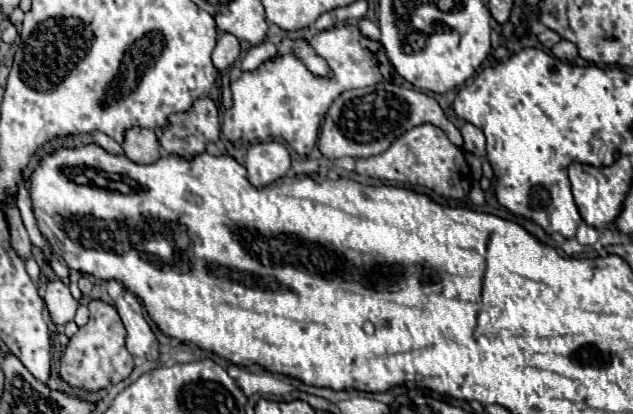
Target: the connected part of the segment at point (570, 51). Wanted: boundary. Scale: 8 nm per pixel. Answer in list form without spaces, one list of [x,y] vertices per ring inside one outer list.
[[[561,39],[559,43],[555,43],[555,45],[551,47],[551,51],[553,51],[553,55],[555,55],[559,61],[567,61],[567,63],[573,63],[573,61],[579,57],[575,45],[571,45],[571,41],[565,41],[565,39]]]

